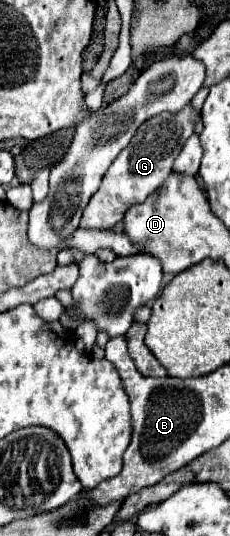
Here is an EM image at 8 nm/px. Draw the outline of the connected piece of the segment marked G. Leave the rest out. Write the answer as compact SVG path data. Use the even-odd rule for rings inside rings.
M187 105L185 109L181 109L175 115L163 113L159 117L159 121L157 121L157 117L149 117L137 129L135 137L131 139L131 145L127 145L117 155L117 159L105 173L99 189L93 193L93 197L89 199L89 203L83 211L81 227L113 227L115 223L119 223L123 219L125 211L131 205L143 203L147 199L147 195L157 191L163 185L163 181L169 177L173 161L177 159L185 141L193 135L195 119L197 119L195 109L191 105ZM173 123L175 123L175 127L173 127ZM157 125L159 125L159 129L157 129Z

